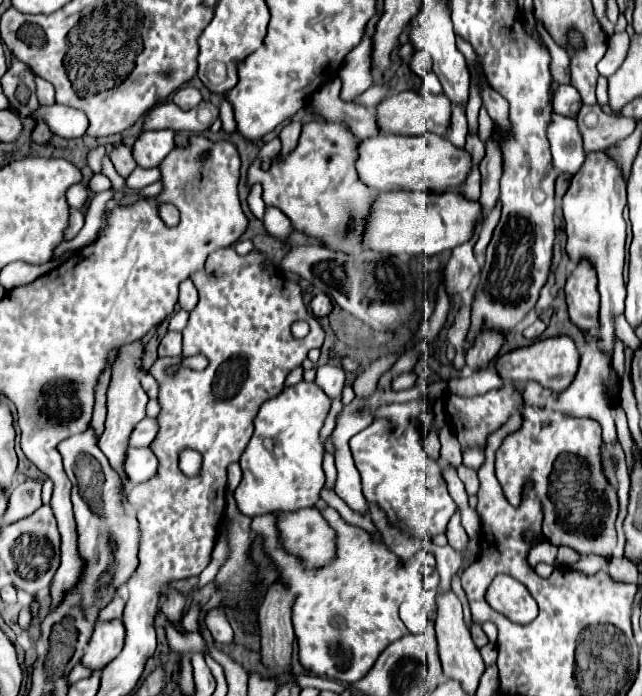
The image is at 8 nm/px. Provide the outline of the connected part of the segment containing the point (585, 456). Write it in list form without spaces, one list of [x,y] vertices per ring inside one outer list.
[[[561,416],[543,430],[539,430],[535,424],[527,424],[525,420],[523,428],[513,436],[507,436],[497,450],[495,476],[505,498],[515,508],[521,504],[521,490],[525,482],[531,480],[533,494],[543,506],[542,533],[553,546],[569,546],[581,556],[597,554],[611,560],[617,544],[617,488],[605,480],[605,474],[601,474],[601,460],[593,460],[591,456],[601,456],[601,426],[595,420]]]

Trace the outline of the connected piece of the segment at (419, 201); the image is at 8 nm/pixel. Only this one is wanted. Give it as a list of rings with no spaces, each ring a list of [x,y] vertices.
[[[457,190],[435,192],[381,192],[373,198],[371,216],[365,222],[361,246],[387,254],[439,254],[453,250],[473,236],[475,218],[481,218],[481,204],[465,200]]]

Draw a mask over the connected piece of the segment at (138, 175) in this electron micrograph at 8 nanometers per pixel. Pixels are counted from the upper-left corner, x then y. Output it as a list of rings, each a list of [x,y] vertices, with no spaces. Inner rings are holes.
[[[135,168],[133,174],[125,180],[125,186],[131,188],[131,190],[141,190],[153,182],[157,182],[161,176],[159,176],[159,170],[157,168],[149,168],[149,170],[143,170],[143,168]]]

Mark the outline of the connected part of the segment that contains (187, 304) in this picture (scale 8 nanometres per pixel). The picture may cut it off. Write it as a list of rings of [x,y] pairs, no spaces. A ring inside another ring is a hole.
[[[189,278],[181,282],[181,288],[179,288],[179,304],[187,312],[191,312],[197,306],[197,288],[193,286],[193,282]]]

